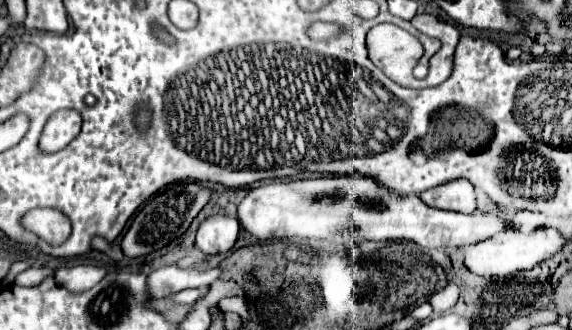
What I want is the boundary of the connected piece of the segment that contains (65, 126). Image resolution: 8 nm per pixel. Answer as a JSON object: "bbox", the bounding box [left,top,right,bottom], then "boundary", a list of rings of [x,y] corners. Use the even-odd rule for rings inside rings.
{"bbox":[41,109,81,152],"boundary":[[[63,109],[56,112],[46,122],[41,136],[41,150],[43,152],[57,152],[67,146],[81,130],[81,116],[76,110]]]}

